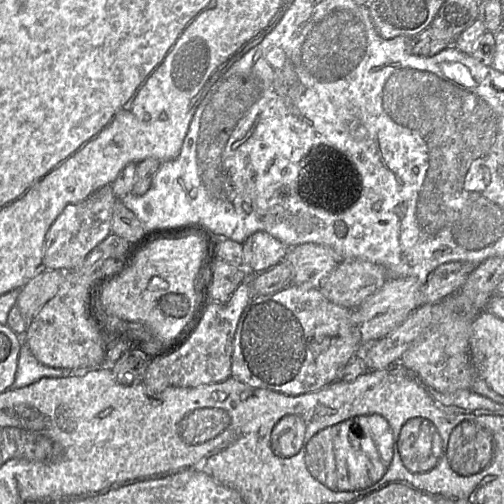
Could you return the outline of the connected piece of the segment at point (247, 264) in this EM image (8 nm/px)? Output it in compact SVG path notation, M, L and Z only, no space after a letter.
M255 232L243 243L243 267L251 274L258 274L284 260L289 249L266 232Z

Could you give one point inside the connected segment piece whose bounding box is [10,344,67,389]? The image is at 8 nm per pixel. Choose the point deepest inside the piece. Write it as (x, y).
(30, 370)

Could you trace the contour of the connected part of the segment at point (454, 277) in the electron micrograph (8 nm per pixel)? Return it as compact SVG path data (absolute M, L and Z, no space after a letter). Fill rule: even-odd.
M449 262L435 269L424 282L424 304L431 304L456 292L478 265L471 262Z

